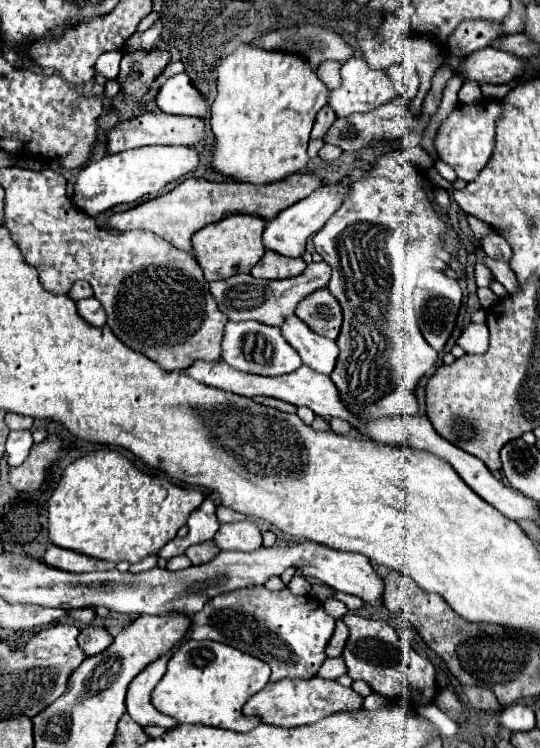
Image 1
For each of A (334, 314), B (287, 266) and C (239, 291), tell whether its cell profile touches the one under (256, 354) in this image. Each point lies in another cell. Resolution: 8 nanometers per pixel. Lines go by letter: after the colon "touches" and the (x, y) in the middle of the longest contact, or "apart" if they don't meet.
A: apart
B: apart
C: touches (256, 321)

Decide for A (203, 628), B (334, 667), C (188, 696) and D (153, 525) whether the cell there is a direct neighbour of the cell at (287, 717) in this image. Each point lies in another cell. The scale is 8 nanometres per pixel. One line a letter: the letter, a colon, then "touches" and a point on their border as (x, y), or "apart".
A: touches (292, 677)
B: touches (326, 678)
C: touches (247, 700)
D: apart

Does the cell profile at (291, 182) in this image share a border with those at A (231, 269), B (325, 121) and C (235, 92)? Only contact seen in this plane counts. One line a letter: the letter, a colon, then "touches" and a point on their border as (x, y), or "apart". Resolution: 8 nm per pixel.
A: touches (221, 220)
B: apart
C: touches (268, 182)

